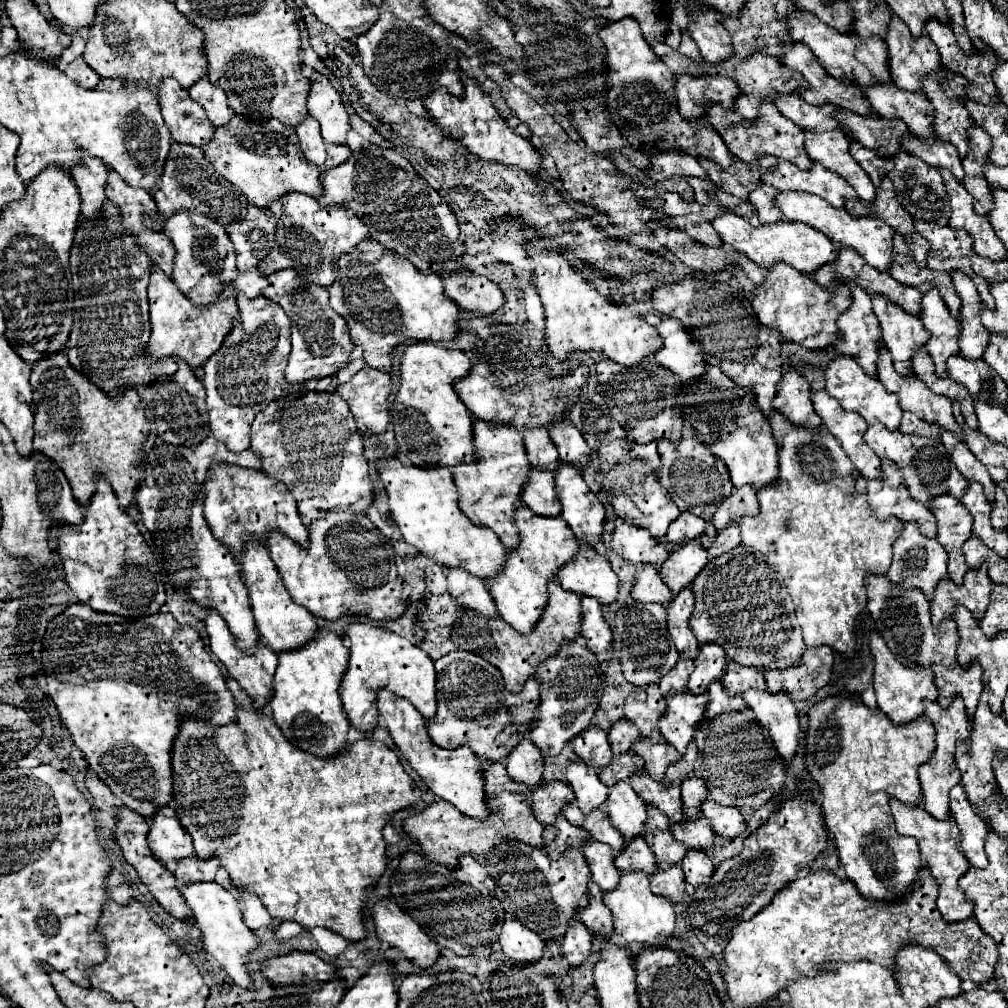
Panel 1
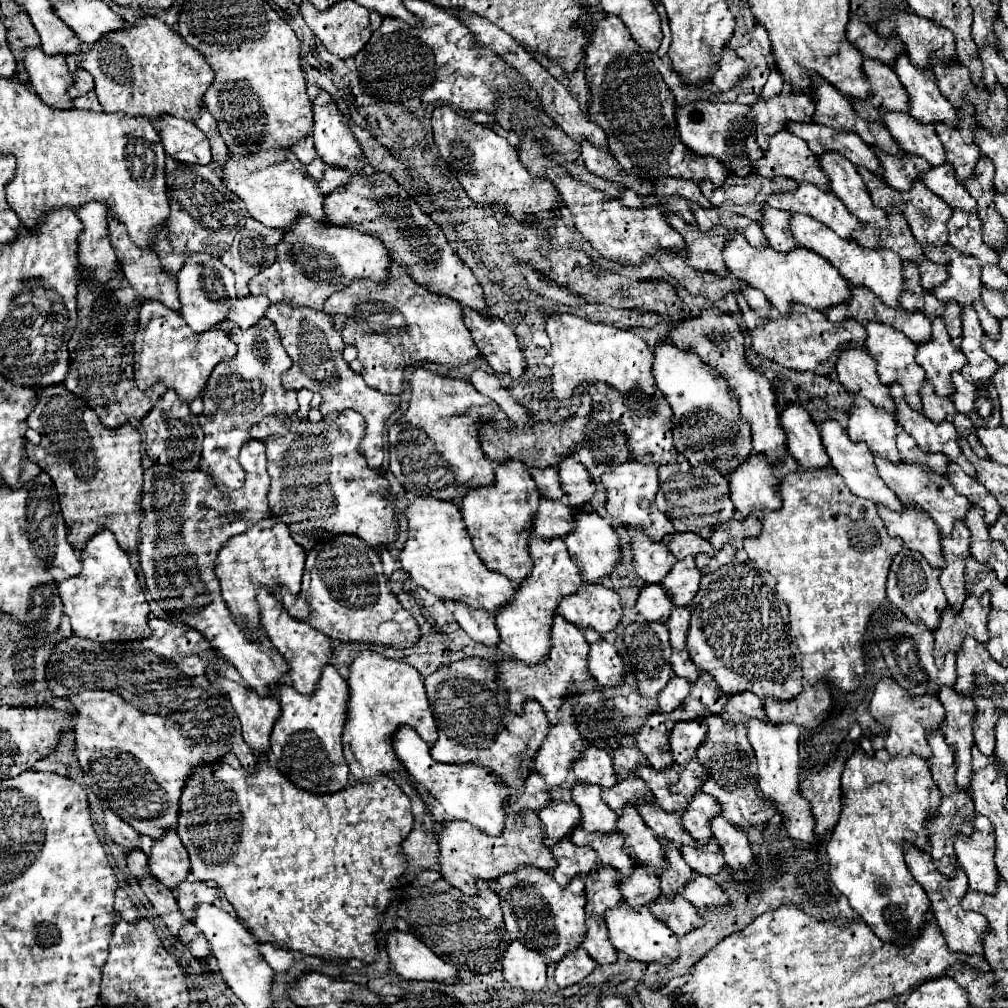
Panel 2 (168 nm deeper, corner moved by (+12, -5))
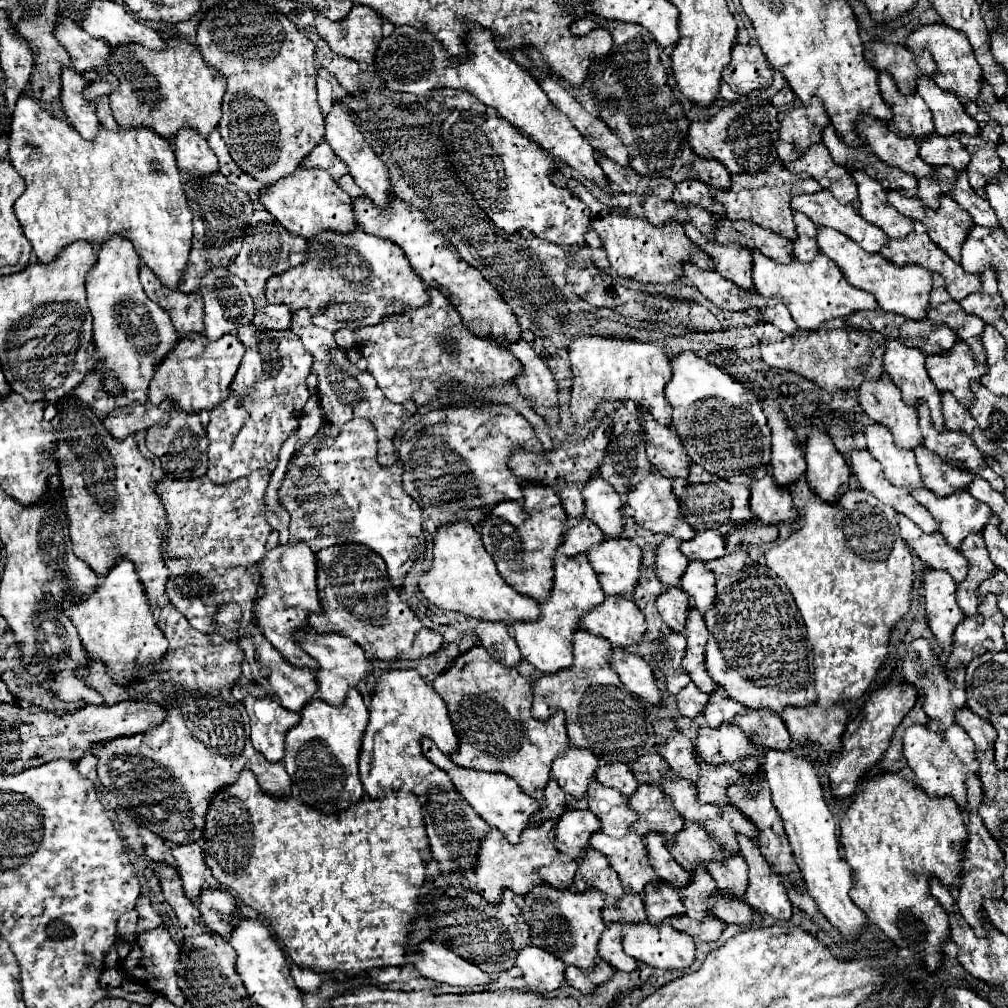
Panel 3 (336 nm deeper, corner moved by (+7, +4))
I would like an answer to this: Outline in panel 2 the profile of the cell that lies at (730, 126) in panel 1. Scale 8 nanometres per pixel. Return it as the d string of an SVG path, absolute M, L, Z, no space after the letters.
M790 131L776 133L770 141L770 151L758 161L758 175L762 177L788 177L796 181L814 183L820 189L828 189L828 177L824 177L820 165L816 165L816 155L808 149L806 141L794 137Z

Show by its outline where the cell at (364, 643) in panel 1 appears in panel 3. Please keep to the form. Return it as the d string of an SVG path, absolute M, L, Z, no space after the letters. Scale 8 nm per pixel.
M415 668L383 670L371 696L369 724L363 732L359 752L359 778L369 798L381 798L383 794L399 788L407 788L417 796L423 796L423 818L431 844L431 854L437 858L441 870L465 870L473 868L473 852L477 852L477 840L489 824L461 800L455 792L449 776L425 760L421 752L421 738L431 738L445 754L457 748L457 736L449 720L445 702L441 696L421 678Z

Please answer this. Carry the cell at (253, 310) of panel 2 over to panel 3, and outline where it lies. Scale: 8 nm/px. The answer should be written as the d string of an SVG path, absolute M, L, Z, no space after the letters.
M267 304L255 308L253 324L259 330L287 330L291 326L291 312L285 304Z

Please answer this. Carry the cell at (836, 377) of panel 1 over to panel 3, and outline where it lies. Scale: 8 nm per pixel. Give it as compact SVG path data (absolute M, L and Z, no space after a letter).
M867 424L863 434L867 438L867 450L883 466L883 472L891 482L907 492L923 486L915 454L911 450L899 448L883 424Z

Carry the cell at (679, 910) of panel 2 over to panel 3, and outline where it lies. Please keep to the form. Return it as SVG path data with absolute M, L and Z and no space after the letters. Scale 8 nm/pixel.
M681 914L681 916L667 918L667 922L673 928L693 936L697 942L717 940L721 936L721 932L723 932L723 926L725 926L721 920L715 920L715 916L711 916L711 914L705 916L703 920L691 920L687 914Z

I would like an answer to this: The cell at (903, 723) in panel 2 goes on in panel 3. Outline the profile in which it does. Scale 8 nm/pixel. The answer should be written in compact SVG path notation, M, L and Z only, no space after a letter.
M929 720L929 724L911 724L903 734L903 756L923 790L937 796L951 796L965 808L965 778L967 772L977 774L977 760L973 760L973 742L957 722L945 732L939 732L939 722L935 720Z

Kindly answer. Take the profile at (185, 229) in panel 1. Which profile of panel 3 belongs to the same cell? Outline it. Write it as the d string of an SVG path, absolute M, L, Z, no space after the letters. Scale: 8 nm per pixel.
M209 268L209 272L201 278L199 294L205 304L203 306L203 324L205 324L203 334L209 340L217 340L223 334L237 332L239 326L249 324L253 320L255 306L253 306L249 292L247 292L247 284L241 278L237 278L235 274L231 274L227 268Z

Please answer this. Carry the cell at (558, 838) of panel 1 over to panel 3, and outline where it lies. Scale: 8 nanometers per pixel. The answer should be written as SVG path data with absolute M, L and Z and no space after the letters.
M585 848L577 862L579 862L579 868L571 888L575 888L577 892L583 892L585 888L593 886L613 898L621 896L623 886L617 880L617 872L613 872L613 868L609 866L609 862L601 852L597 852L595 848Z

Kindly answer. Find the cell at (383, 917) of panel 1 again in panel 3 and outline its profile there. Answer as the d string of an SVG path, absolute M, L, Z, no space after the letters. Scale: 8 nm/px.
M433 940L421 942L419 950L413 954L413 966L421 972L421 976L451 986L473 988L491 982L487 972L479 970L475 964L463 960L461 956L453 954L449 948Z

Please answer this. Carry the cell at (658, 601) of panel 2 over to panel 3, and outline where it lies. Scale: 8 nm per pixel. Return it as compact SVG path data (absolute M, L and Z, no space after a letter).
M669 588L667 592L659 594L655 600L655 606L663 618L663 622L675 630L681 632L685 628L685 616L689 610L689 602L685 592L681 592L681 588Z

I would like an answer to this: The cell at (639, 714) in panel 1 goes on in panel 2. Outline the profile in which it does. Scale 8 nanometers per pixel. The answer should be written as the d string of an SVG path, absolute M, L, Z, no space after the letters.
M654 713L646 719L644 727L636 733L636 747L648 757L650 765L656 771L666 771L674 765L672 755L668 753L668 731L662 727L660 713Z

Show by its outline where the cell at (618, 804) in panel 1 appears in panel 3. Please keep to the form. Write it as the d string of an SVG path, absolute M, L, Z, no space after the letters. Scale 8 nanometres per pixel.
M649 832L645 836L645 848L647 848L649 864L653 866L653 870L661 880L673 886L681 886L689 882L689 872L685 872L685 868L681 868L681 864L673 860L673 856L665 846L665 838L661 834Z

